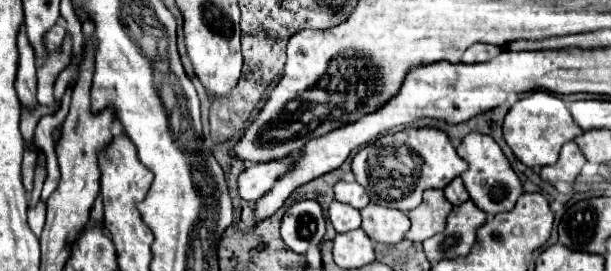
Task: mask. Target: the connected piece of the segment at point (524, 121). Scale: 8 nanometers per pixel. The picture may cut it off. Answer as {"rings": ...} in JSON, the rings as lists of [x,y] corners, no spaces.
{"rings":[[[536,90],[520,98],[504,116],[502,128],[504,128],[504,138],[508,146],[512,148],[514,156],[530,168],[536,168],[536,166],[542,168],[542,166],[556,164],[560,148],[584,132],[580,130],[580,126],[576,126],[564,102],[556,94],[546,92],[546,90]]]}

